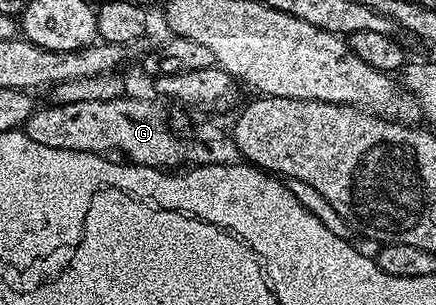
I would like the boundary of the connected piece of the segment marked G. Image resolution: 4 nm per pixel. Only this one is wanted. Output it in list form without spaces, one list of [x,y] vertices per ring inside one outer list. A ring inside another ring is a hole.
[[[122,96],[109,101],[75,101],[71,103],[56,103],[55,106],[38,107],[23,125],[25,134],[37,144],[49,148],[67,148],[69,151],[91,151],[93,154],[111,154],[113,150],[123,152],[131,162],[138,166],[159,167],[175,170],[184,167],[194,155],[194,163],[198,166],[213,164],[235,163],[242,159],[232,135],[213,124],[203,124],[195,130],[195,141],[189,136],[186,124],[171,118],[169,110],[162,101],[145,98],[129,98]]]

